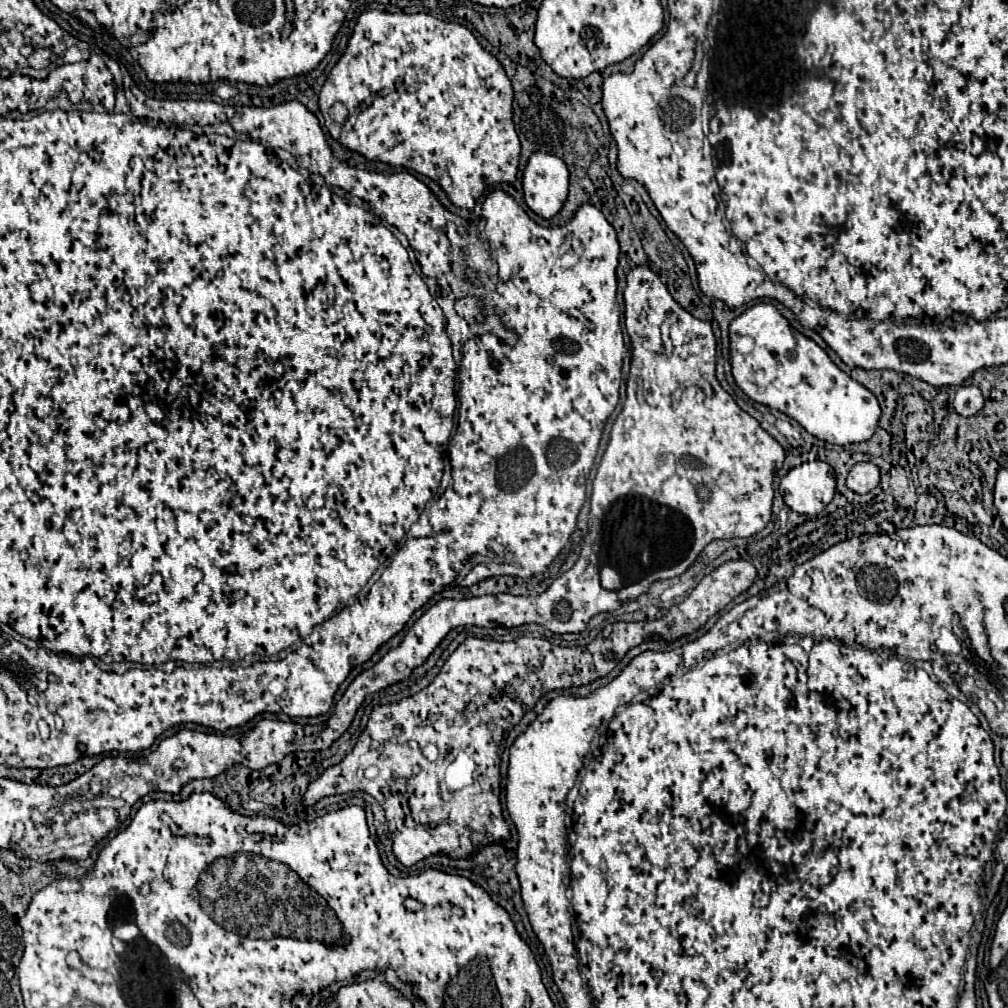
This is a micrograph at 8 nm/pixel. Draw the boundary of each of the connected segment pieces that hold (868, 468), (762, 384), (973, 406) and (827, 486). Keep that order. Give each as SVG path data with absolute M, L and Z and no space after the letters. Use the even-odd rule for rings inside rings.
M860 462L856 464L848 478L846 478L846 486L858 494L866 494L870 492L872 488L876 488L880 482L880 470L876 464L872 462Z
M758 302L730 322L730 364L732 364L732 376L736 384L744 390L748 398L772 410L780 410L786 416L798 420L798 424L804 426L806 432L810 432L818 440L844 446L852 442L864 442L876 430L876 424L880 418L880 404L876 396L860 382L852 380L846 372L842 372L814 340L794 330L772 304ZM740 336L754 338L754 350L750 354L740 354L736 350L736 342Z
M960 386L954 396L954 410L960 416L974 416L982 410L984 400L976 386Z
M806 462L792 468L778 486L784 502L800 514L818 514L834 498L836 476L826 462Z

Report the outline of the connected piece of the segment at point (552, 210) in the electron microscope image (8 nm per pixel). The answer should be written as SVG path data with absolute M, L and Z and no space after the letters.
M536 152L524 168L522 186L528 208L540 218L552 218L568 198L568 168L558 156Z

